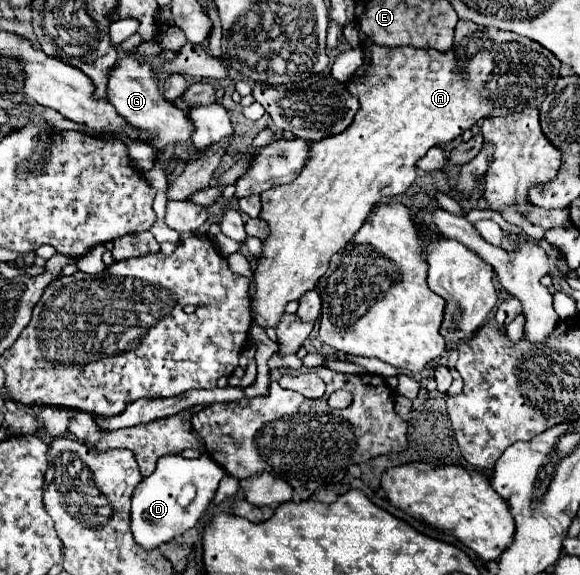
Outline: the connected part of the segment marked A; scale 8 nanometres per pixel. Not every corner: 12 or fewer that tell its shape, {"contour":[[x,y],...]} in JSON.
{"contour":[[458,21],[380,47],[350,127],[260,195],[252,319],[276,327],[430,147],[538,109],[560,61]]}

